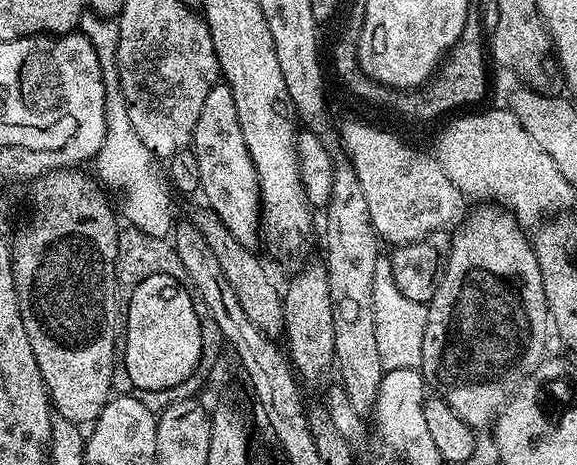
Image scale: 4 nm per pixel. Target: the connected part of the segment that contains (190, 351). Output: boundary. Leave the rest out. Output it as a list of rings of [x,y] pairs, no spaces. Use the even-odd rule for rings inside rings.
[[[153,274],[130,290],[131,302],[125,305],[125,329],[127,325],[127,346],[121,349],[121,365],[127,368],[127,377],[134,388],[145,388],[150,392],[175,388],[187,381],[198,367],[201,359],[201,327],[198,315],[194,311],[196,298],[189,292],[188,286],[182,285],[169,275]]]

